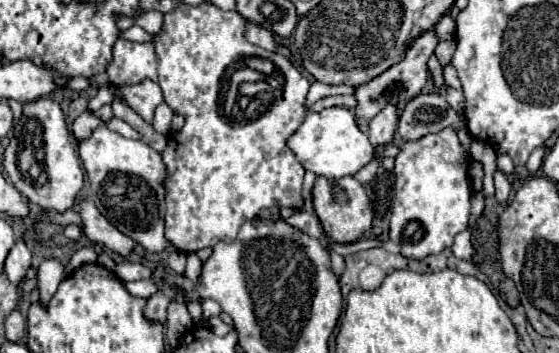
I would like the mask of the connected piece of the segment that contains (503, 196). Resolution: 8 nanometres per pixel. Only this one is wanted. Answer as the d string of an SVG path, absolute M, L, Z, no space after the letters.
M495 172L495 198L499 204L507 202L509 200L509 194L511 194L511 184L507 182L505 174L503 172Z

